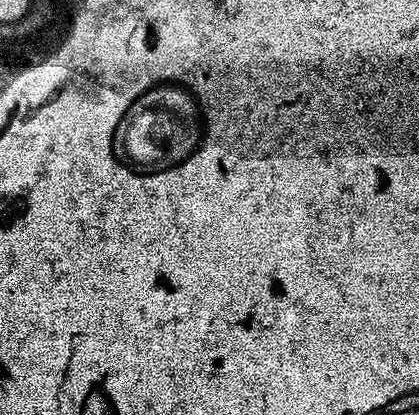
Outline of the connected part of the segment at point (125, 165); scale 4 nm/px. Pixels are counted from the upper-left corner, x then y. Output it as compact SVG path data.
M184 79L149 81L140 95L132 95L132 100L125 111L120 111L118 137L112 141L114 162L120 171L128 171L136 179L152 179L152 174L184 167L200 155L200 147L208 139L208 111L189 83Z

